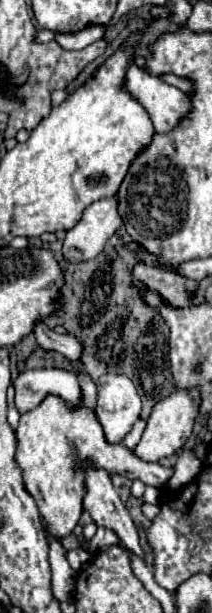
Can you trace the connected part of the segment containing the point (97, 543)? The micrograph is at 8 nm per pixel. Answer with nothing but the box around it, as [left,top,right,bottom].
[89,527,119,553]

